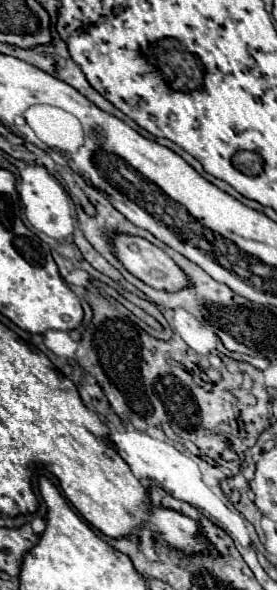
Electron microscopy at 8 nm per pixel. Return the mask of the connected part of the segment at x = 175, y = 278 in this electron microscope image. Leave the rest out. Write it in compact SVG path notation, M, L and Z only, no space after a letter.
M113 236L111 242L115 244L115 254L123 266L145 284L165 292L179 292L189 286L189 276L163 250L145 238Z

